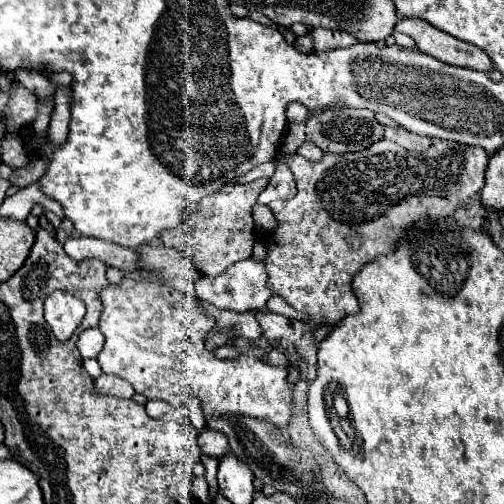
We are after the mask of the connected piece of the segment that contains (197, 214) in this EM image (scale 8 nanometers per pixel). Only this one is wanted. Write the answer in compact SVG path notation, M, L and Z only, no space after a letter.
M263 177L263 179L255 179L251 183L227 183L225 187L221 187L221 191L217 191L217 195L211 195L211 197L205 197L201 199L201 203L197 205L197 211L189 211L185 215L185 221L181 227L171 227L169 231L161 231L161 241L165 247L175 247L187 255L191 255L193 263L197 265L197 269L203 273L203 275L219 275L223 273L229 265L241 261L241 259L247 259L251 257L251 249L253 249L253 217L251 217L251 207L253 203L257 201L259 193L267 187L269 179Z

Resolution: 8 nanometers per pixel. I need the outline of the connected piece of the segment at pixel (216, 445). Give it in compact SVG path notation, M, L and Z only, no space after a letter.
M205 425L205 429L199 431L197 435L197 443L201 447L201 453L211 455L215 459L221 459L227 451L229 451L229 443L225 439L225 435L221 435L221 431L213 431L211 427Z

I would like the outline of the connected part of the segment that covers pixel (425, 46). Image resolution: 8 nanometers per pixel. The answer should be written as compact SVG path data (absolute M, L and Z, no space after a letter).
M399 19L395 25L395 31L413 37L419 51L433 55L443 63L469 67L485 73L491 71L491 59L487 57L485 51L465 41L459 41L449 33L437 31L437 27L433 27L431 23L425 23L423 19Z

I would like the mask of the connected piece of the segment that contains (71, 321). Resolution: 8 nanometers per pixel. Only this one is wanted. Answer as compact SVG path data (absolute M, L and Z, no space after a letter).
M55 291L45 301L45 321L57 339L65 341L81 325L83 301L69 291Z

